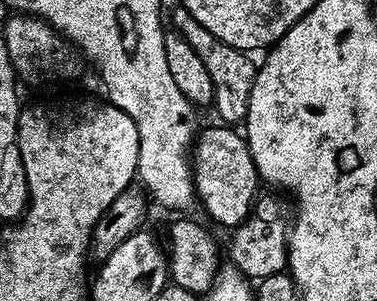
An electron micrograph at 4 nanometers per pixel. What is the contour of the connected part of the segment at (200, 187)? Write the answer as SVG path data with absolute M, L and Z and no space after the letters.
M218 125L219 127L207 127L198 132L197 138L193 143L193 174L195 176L195 194L198 202L203 202L203 207L208 215L226 229L239 227L251 215L251 209L257 202L261 180L255 162L253 153L249 153L249 145L242 134L239 135L234 126Z

